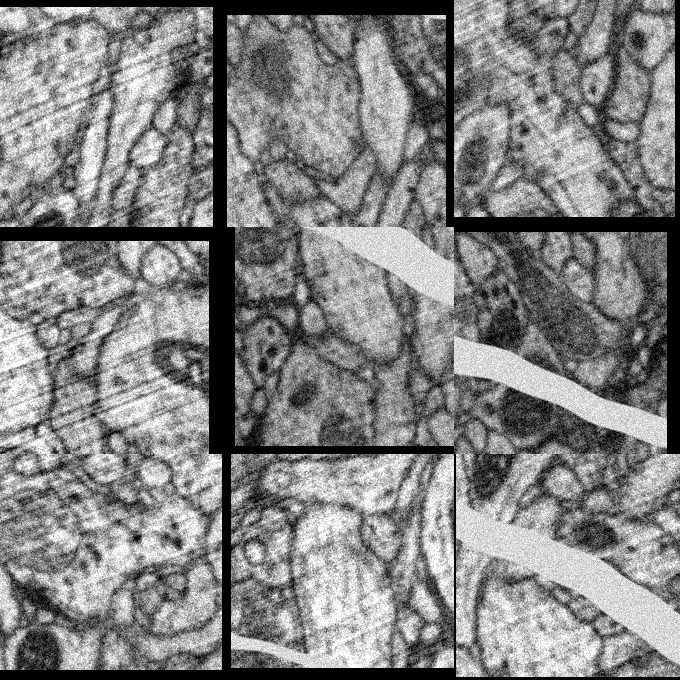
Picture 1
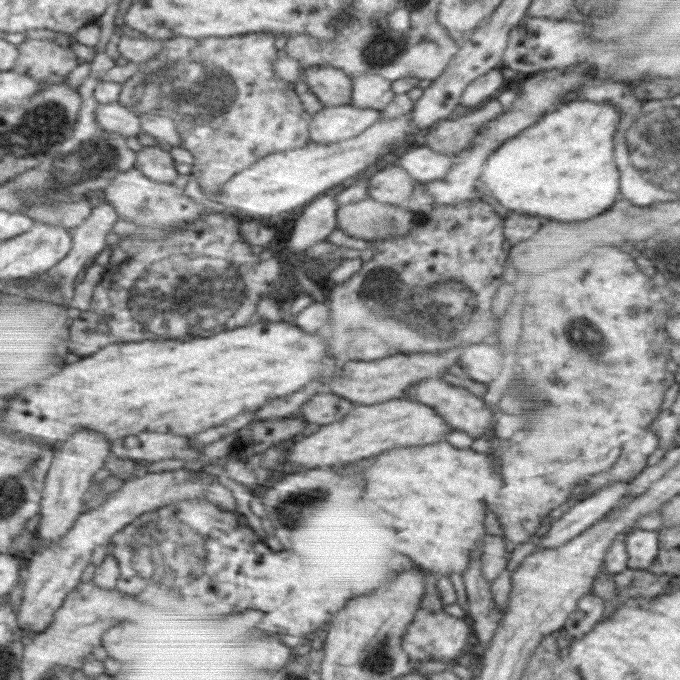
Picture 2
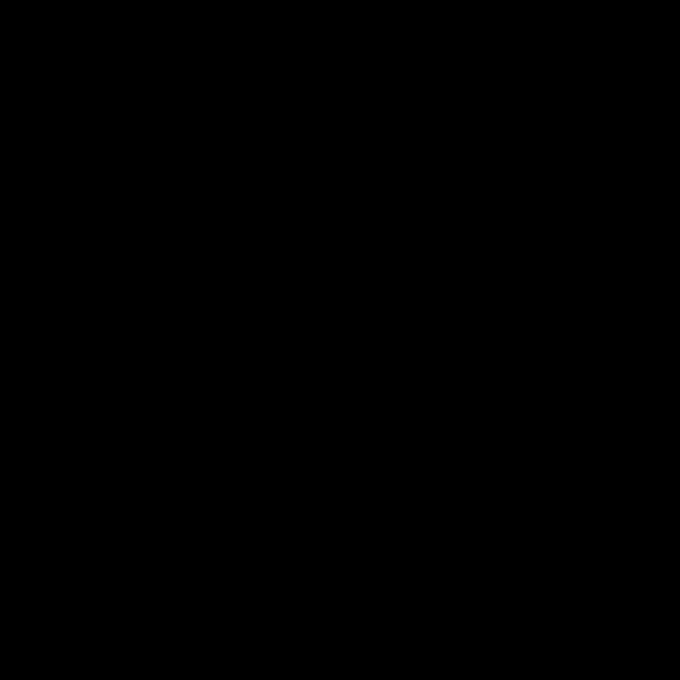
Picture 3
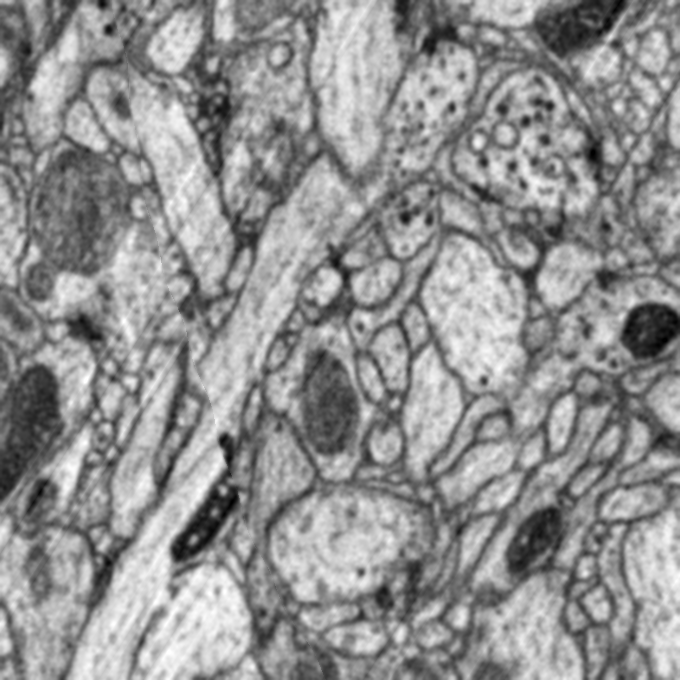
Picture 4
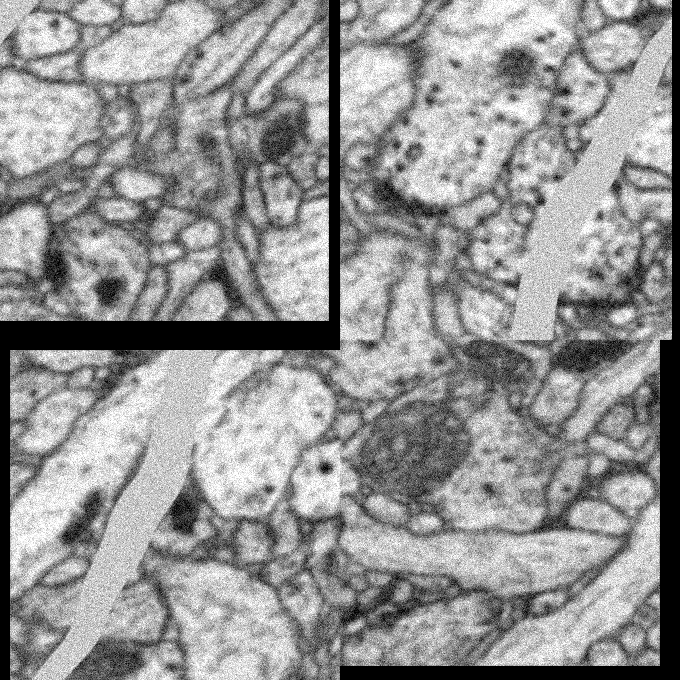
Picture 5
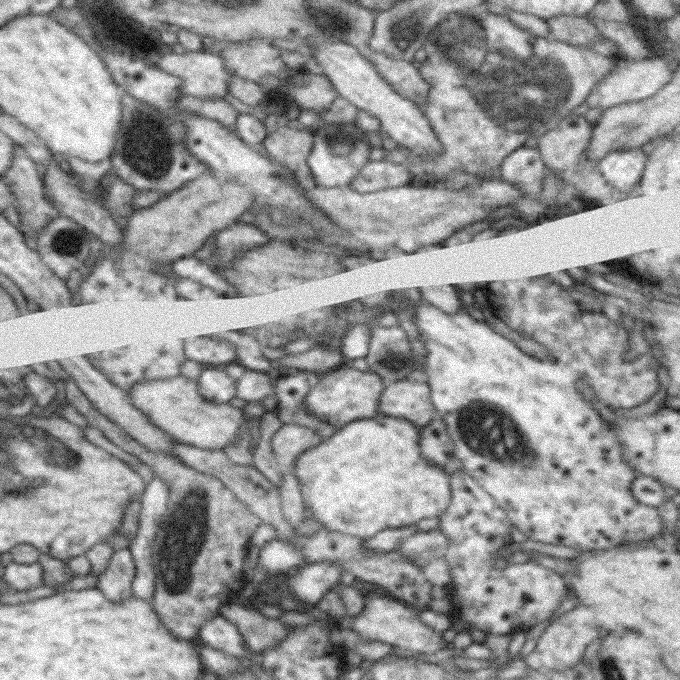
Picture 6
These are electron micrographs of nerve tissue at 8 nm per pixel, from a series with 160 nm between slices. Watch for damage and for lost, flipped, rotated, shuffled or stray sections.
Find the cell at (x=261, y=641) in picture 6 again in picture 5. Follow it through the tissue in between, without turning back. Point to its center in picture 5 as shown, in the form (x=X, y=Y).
(x=169, y=221)

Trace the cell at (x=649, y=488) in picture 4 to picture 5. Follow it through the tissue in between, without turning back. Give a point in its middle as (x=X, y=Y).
(x=282, y=198)

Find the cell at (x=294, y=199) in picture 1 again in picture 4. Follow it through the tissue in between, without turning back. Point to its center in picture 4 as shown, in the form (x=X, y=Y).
(x=109, y=393)

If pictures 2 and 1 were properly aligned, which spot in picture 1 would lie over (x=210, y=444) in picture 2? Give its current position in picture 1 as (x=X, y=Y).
(x=409, y=601)

